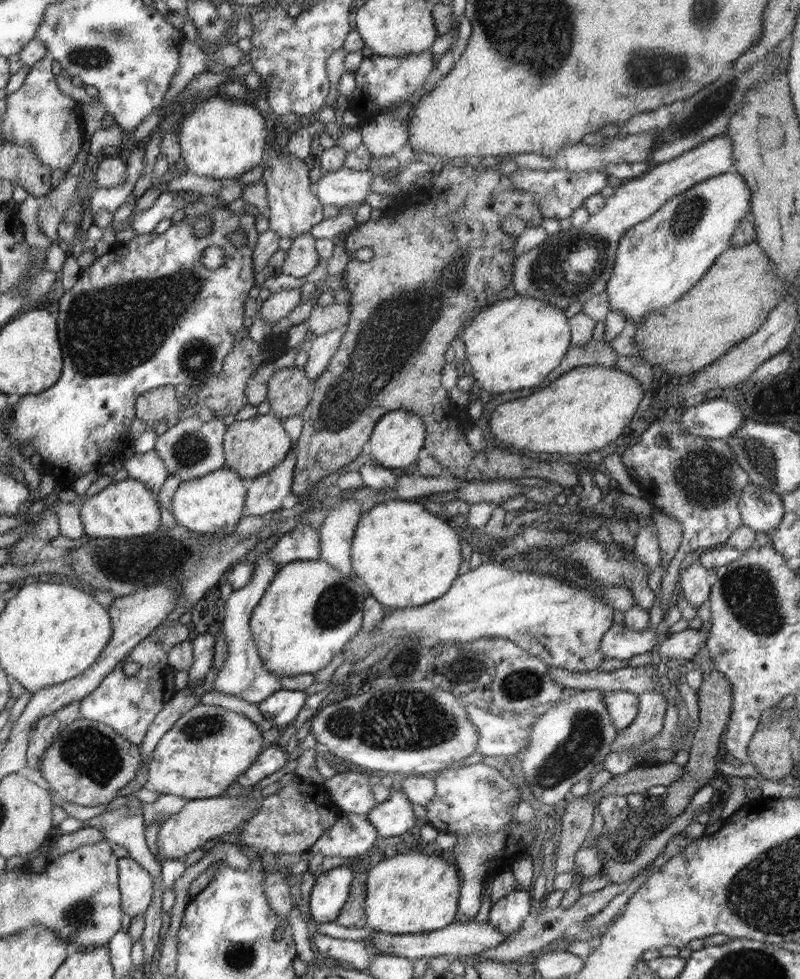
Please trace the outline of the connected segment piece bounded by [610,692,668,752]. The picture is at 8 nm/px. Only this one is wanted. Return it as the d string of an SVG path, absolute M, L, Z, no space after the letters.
M646 692L638 695L639 709L637 717L613 740L610 752L616 752L624 746L639 744L644 739L650 740L662 729L666 714L667 699L661 693Z

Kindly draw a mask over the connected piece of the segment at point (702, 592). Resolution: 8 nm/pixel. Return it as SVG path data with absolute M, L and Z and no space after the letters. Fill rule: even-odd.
M696 562L681 570L678 575L680 575L679 582L684 598L694 609L698 610L709 600L712 585L716 581L715 572Z

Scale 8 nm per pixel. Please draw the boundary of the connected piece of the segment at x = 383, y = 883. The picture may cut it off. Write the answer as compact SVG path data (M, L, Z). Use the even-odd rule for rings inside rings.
M423 850L396 854L386 858L367 871L365 917L368 926L378 932L395 935L434 932L454 923L459 914L458 898L461 878L455 863L447 855L428 855Z

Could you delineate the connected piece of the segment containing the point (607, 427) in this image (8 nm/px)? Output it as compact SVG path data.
M582 366L566 372L540 392L500 404L492 412L490 432L505 448L520 453L548 458L586 458L590 452L614 444L616 438L628 429L644 394L630 373L603 366Z

